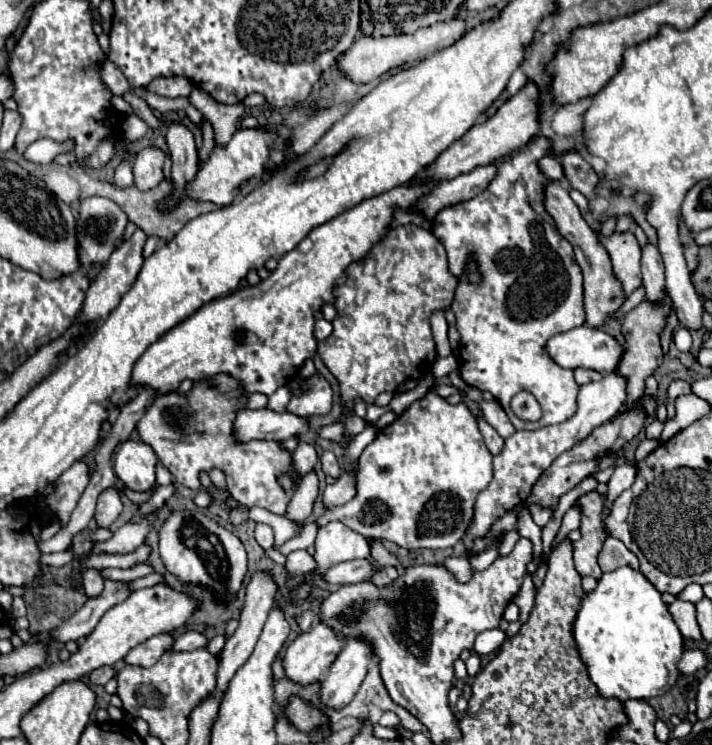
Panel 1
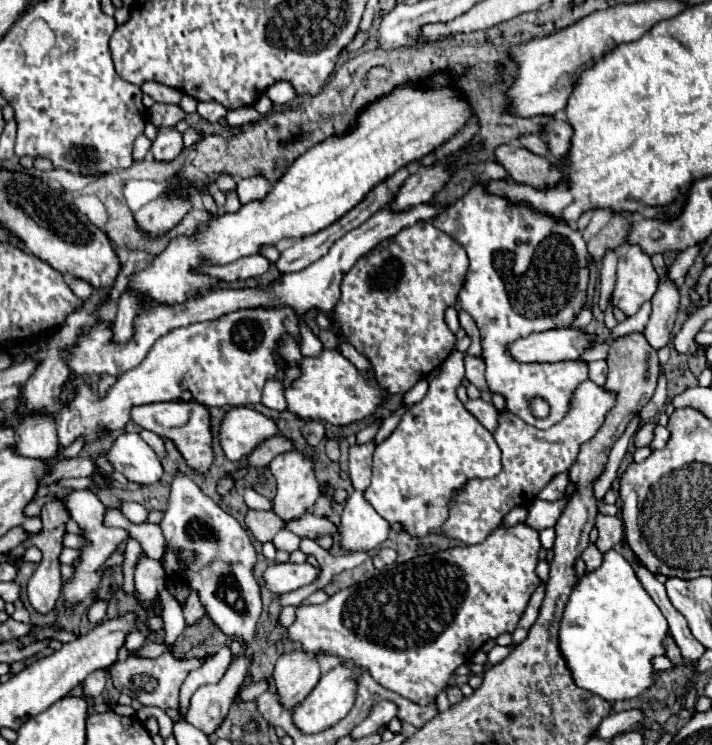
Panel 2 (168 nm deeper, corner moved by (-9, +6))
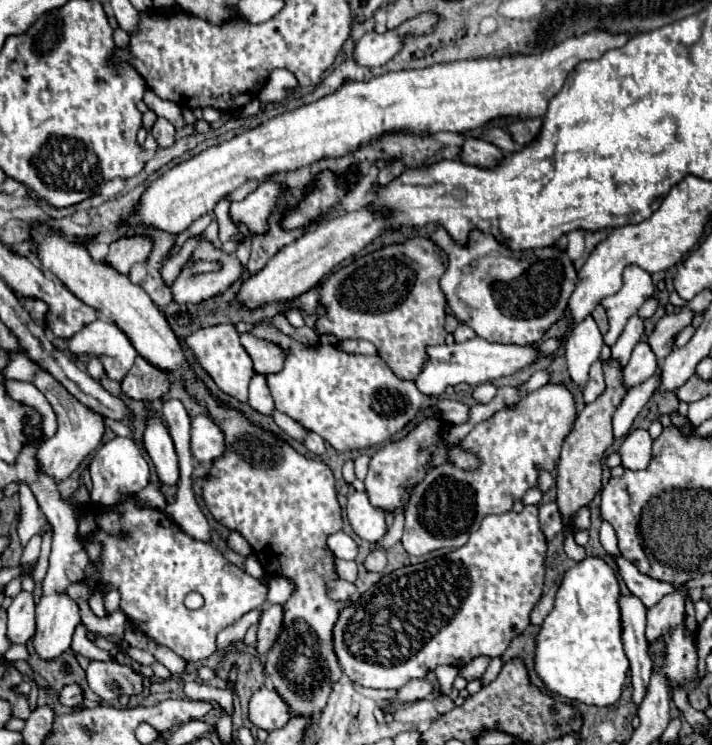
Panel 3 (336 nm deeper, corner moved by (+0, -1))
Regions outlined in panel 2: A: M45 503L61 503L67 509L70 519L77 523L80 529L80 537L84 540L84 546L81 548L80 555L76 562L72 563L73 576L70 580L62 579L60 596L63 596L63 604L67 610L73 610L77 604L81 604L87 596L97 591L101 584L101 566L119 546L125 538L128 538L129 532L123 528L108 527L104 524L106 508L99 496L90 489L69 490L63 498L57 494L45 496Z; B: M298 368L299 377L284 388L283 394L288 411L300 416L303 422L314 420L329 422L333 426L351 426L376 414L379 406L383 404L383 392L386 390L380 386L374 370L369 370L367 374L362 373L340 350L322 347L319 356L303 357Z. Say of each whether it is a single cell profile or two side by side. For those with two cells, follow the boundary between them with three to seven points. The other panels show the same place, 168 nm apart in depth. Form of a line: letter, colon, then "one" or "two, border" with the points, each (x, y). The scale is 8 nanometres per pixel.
A: one
B: one

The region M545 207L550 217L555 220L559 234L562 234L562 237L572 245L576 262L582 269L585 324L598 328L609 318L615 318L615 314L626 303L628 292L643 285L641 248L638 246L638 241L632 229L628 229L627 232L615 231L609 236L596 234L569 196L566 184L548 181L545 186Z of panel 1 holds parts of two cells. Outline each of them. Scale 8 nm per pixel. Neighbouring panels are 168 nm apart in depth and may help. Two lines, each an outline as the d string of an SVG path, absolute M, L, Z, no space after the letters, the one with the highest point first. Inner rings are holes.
M549 180L545 186L545 207L550 217L555 220L559 234L566 238L574 249L576 262L582 269L584 281L584 308L586 314L585 324L598 328L609 318L615 318L618 310L626 303L628 292L624 291L622 282L612 270L612 261L605 246L599 240L599 235L588 226L582 212L569 196L566 184Z
M632 229L627 232L615 231L609 236L599 233L599 240L612 261L612 270L622 282L625 292L631 292L643 285L641 273L641 248Z

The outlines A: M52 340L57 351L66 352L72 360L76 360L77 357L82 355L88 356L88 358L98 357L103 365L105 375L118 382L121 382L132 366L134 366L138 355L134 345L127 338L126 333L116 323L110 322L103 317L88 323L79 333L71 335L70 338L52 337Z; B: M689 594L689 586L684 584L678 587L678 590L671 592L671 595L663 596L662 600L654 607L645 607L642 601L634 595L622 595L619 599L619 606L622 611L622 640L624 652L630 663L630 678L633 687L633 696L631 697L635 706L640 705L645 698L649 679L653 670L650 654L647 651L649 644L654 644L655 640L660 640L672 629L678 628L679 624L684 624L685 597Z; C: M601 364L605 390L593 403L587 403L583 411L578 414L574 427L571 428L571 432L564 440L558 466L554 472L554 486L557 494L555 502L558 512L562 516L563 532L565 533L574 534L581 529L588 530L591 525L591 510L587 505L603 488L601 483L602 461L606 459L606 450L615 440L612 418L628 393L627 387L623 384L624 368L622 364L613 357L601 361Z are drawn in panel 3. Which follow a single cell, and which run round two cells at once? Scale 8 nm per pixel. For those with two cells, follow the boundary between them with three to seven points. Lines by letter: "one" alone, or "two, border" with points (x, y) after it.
A: one
B: two, border (647, 608), (645, 610), (644, 635), (648, 644)
C: two, border (586, 506), (572, 519), (575, 531)

